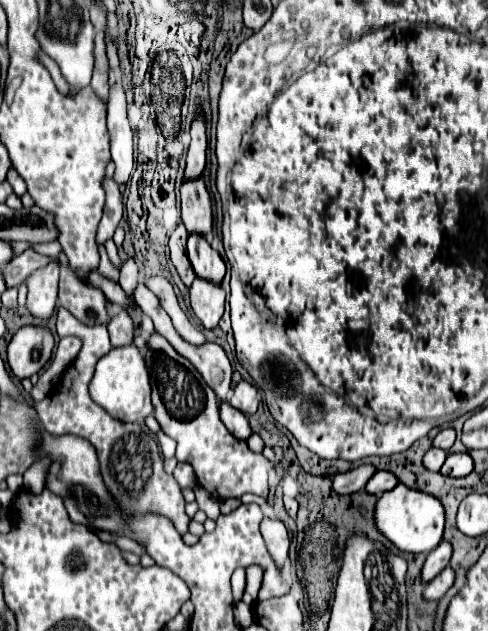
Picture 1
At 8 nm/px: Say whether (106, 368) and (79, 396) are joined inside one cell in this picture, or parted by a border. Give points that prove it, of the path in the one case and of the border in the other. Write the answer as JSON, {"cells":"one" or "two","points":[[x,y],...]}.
{"cells":"two","points":[[113,347],[96,364],[94,377],[89,385],[90,396],[110,416],[125,423],[144,425]]}

